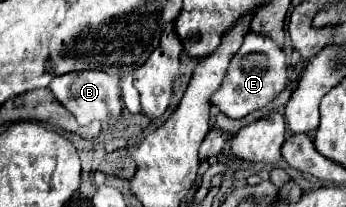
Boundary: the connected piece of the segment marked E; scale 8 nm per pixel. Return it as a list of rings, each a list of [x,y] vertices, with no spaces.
[[[252,31],[244,35],[242,47],[230,59],[226,75],[218,91],[210,97],[210,103],[216,105],[230,119],[242,119],[248,113],[270,105],[276,95],[286,87],[286,55],[284,51],[268,37],[260,37]]]

